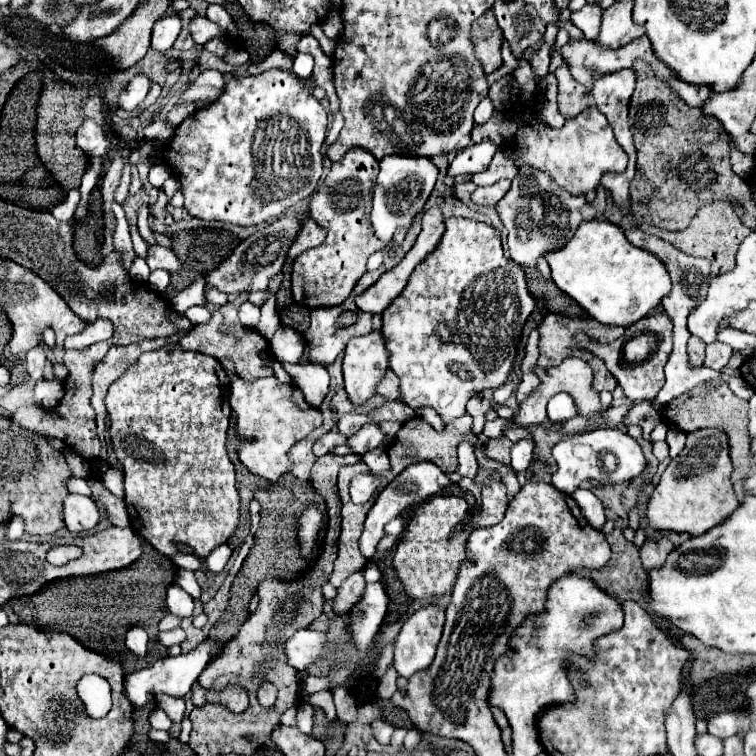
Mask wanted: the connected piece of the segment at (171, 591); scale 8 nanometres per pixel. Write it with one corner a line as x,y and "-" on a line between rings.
172,584
168,588
168,596
166,596
166,606
172,614
176,616
192,616
192,610
194,610
194,600
188,592
184,592
178,584

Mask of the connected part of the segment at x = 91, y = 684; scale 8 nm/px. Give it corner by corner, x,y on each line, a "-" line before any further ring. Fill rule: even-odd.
86,674
84,678
80,678
76,684
76,694
78,700
82,702
86,716
90,718
102,718
112,708
110,686
98,674

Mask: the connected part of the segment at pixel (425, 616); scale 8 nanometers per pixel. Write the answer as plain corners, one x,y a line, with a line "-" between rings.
426,604
416,610
402,626
394,640
392,666
398,676
412,676
414,672
428,668
434,660
438,640
444,626
444,608
438,604

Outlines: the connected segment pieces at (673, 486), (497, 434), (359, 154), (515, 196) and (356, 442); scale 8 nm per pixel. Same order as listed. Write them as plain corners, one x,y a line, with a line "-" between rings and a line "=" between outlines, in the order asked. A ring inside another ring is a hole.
696,430
688,434
684,450
674,458
660,484
648,502
648,522
654,530
686,532
690,536
700,536
726,520
734,508
738,508
738,498
732,490
730,474
730,444
724,430
=
496,418
496,420
492,420
492,422
486,422
486,426
484,426
484,436
486,436
486,438
504,438
508,428
510,428
510,426
508,426
508,420
=
352,148
350,152
346,152
342,162
332,164
324,186
320,186
320,190
312,194
310,218
322,224
328,230
328,236
322,246
310,248
294,260
292,294
298,304
308,308
342,304
352,292
354,284
366,272
368,256
384,248
370,222
376,176
378,160
368,156
368,152
362,148
=
528,164
520,166
518,176
512,180
510,192
496,204
496,212
508,230
510,258
520,266
536,266
536,260
542,252
546,252
546,248
562,248
562,244
574,236
578,224
582,222
580,208
584,204
584,194
572,196
544,172
=
366,422
366,424
358,430
358,434
354,434
354,436
348,438
348,446
350,446
354,452
364,454
364,452
368,452
368,450
374,450
374,448
382,446
382,442
386,442
386,440
388,440
388,436
380,430
378,422

